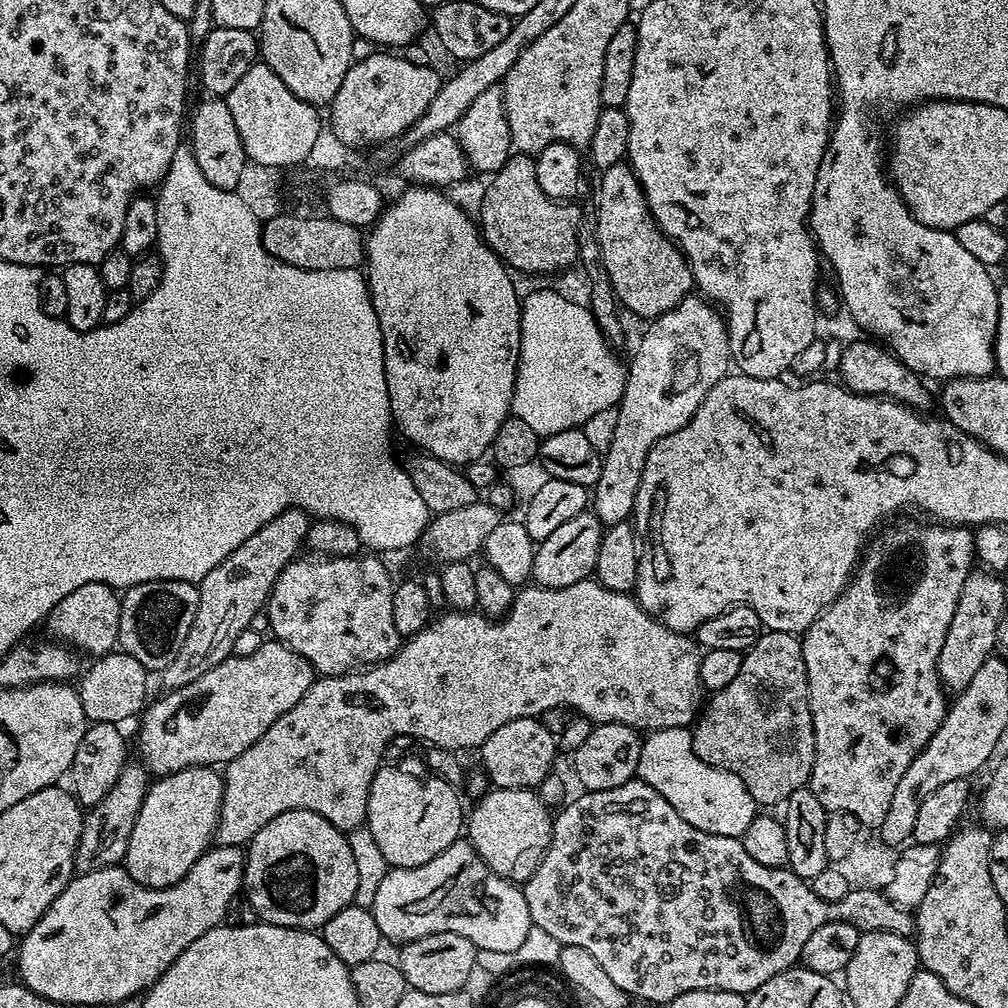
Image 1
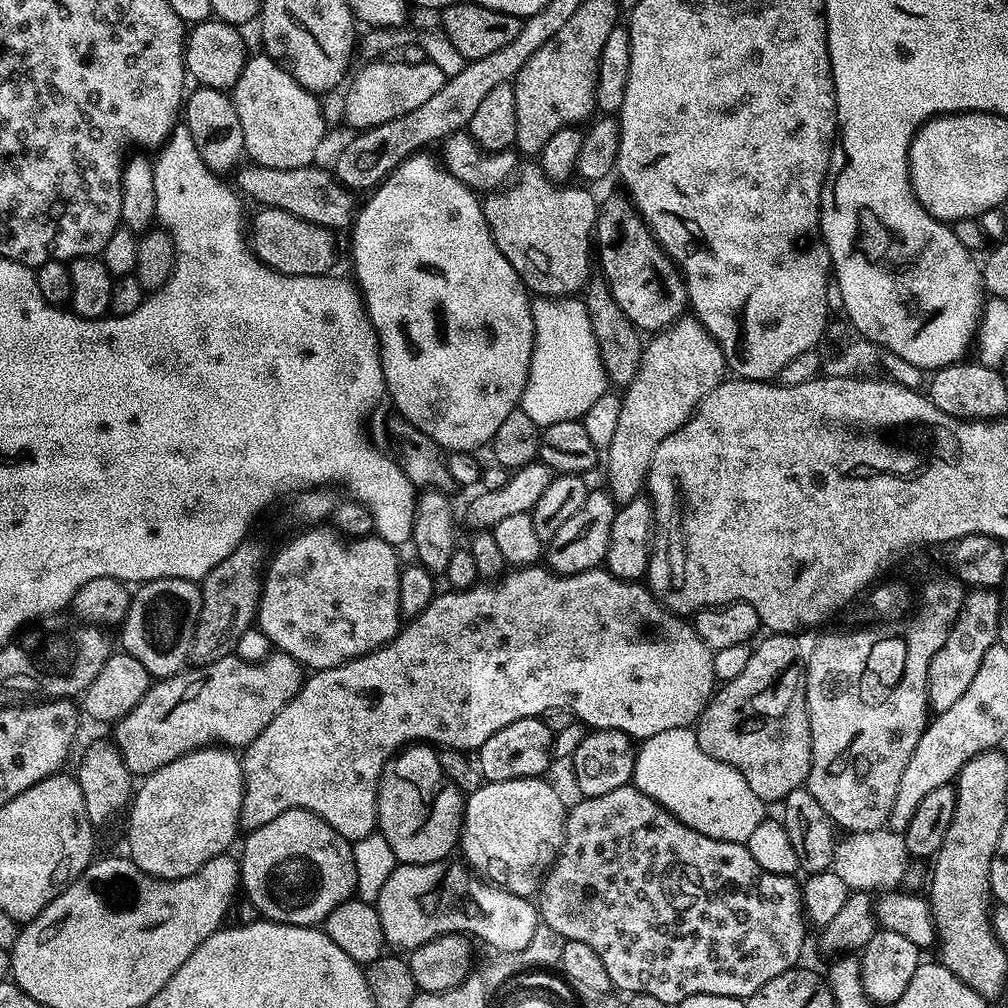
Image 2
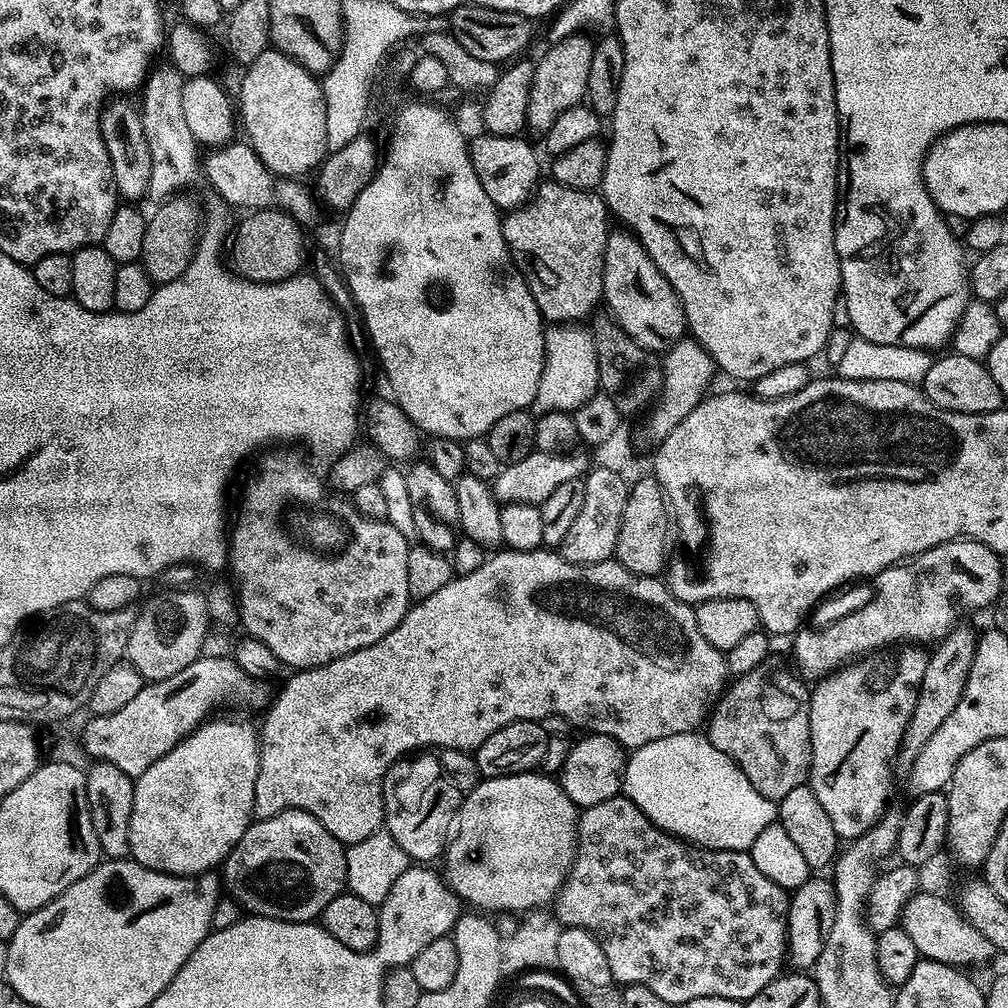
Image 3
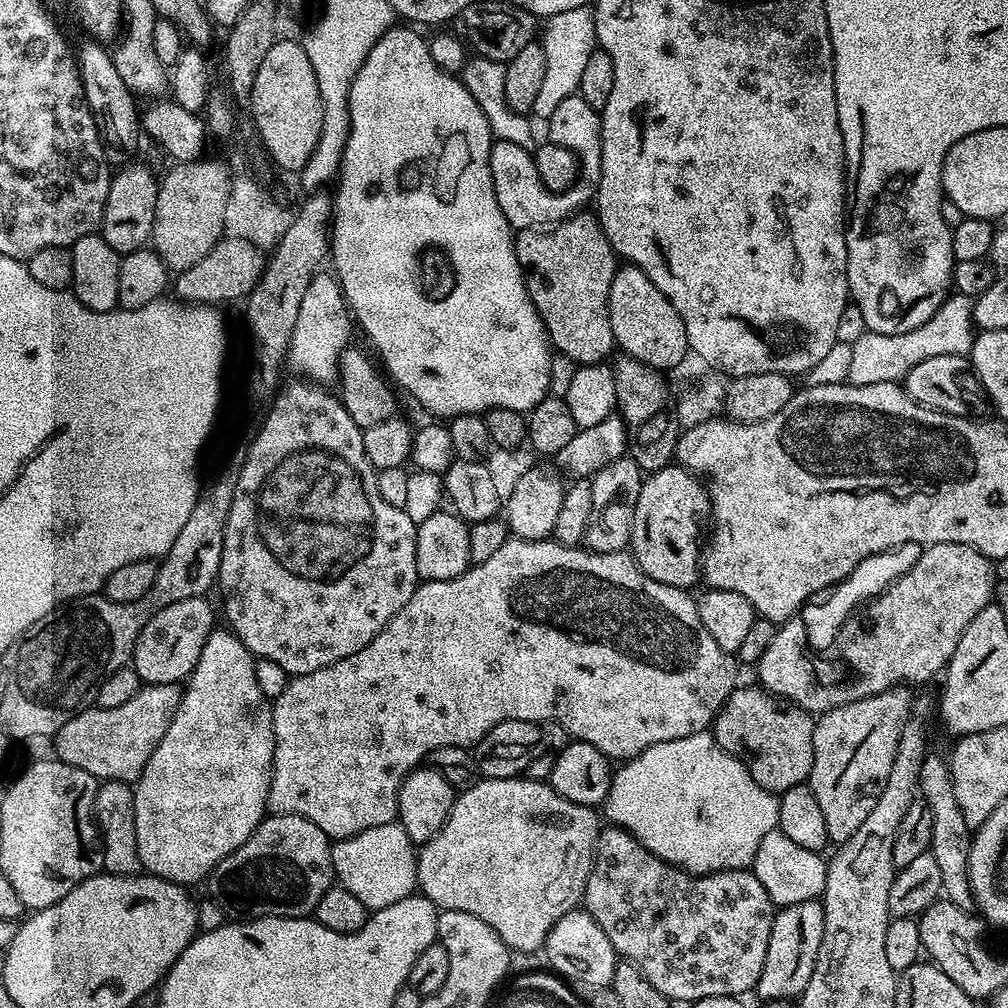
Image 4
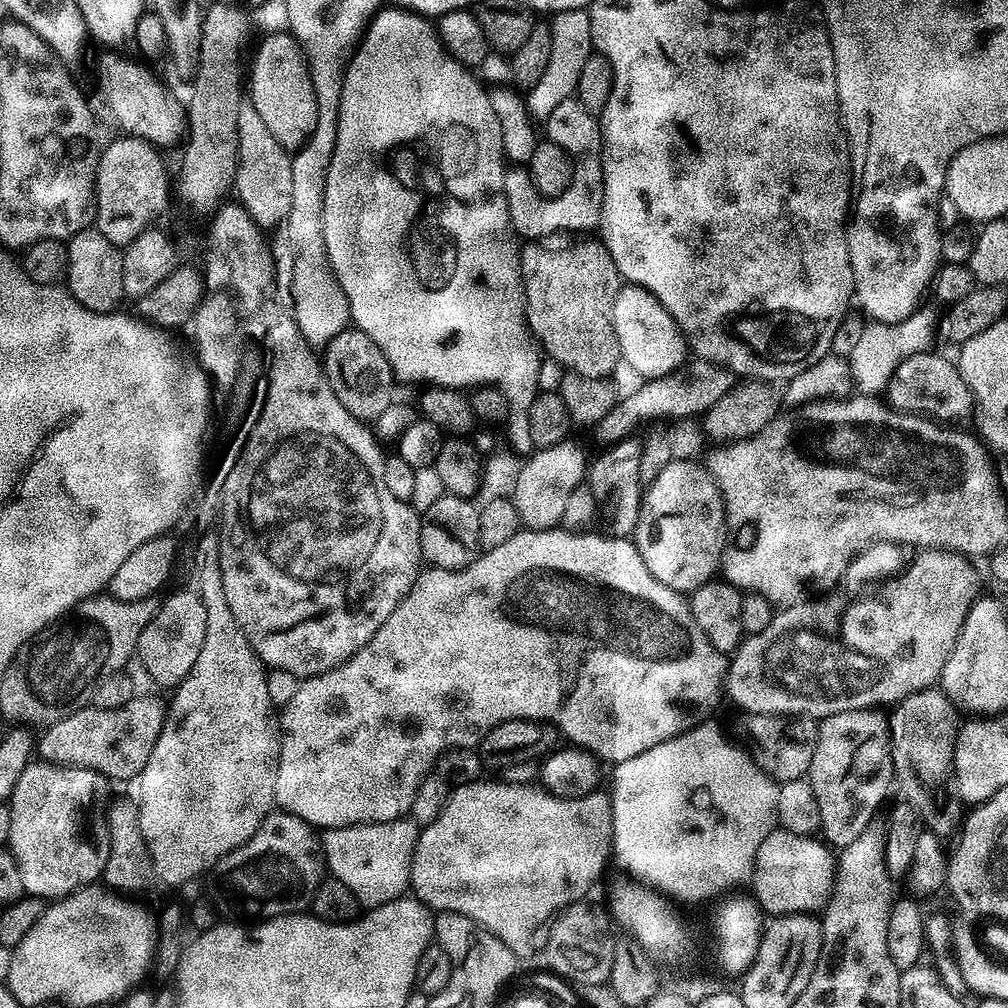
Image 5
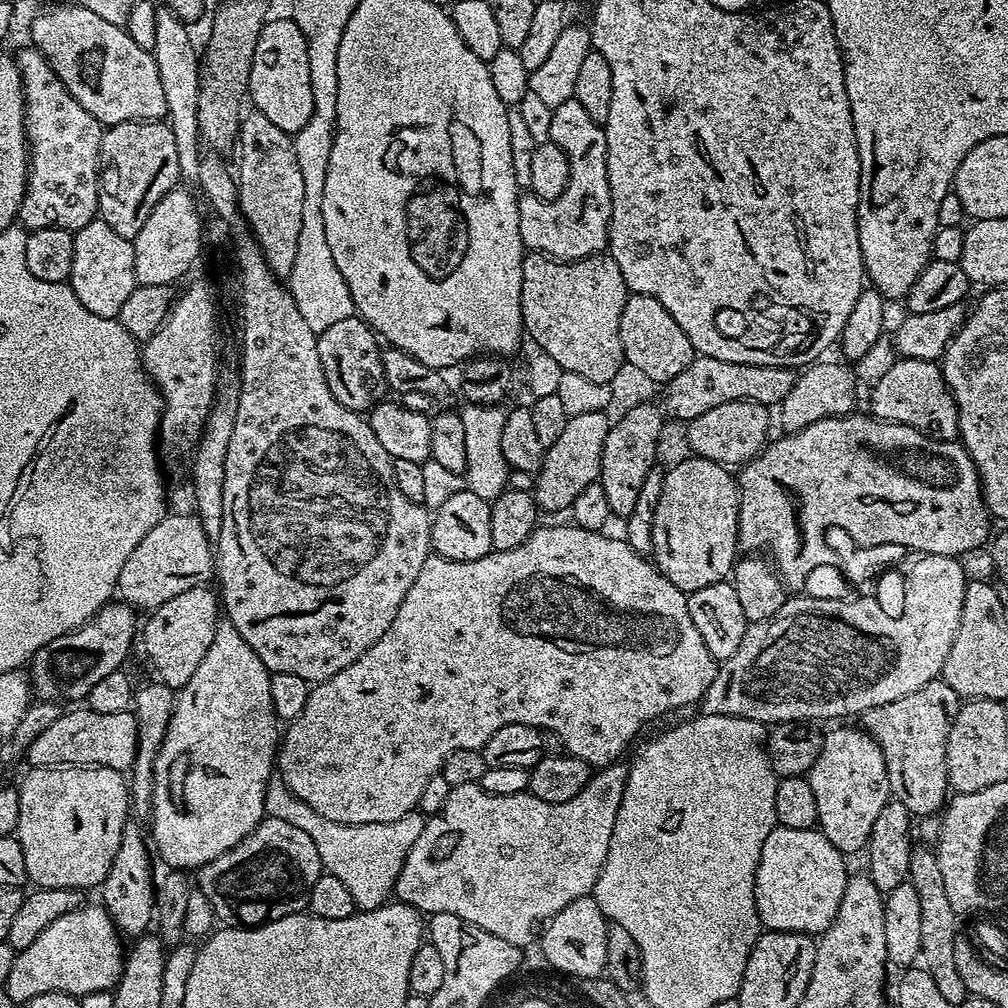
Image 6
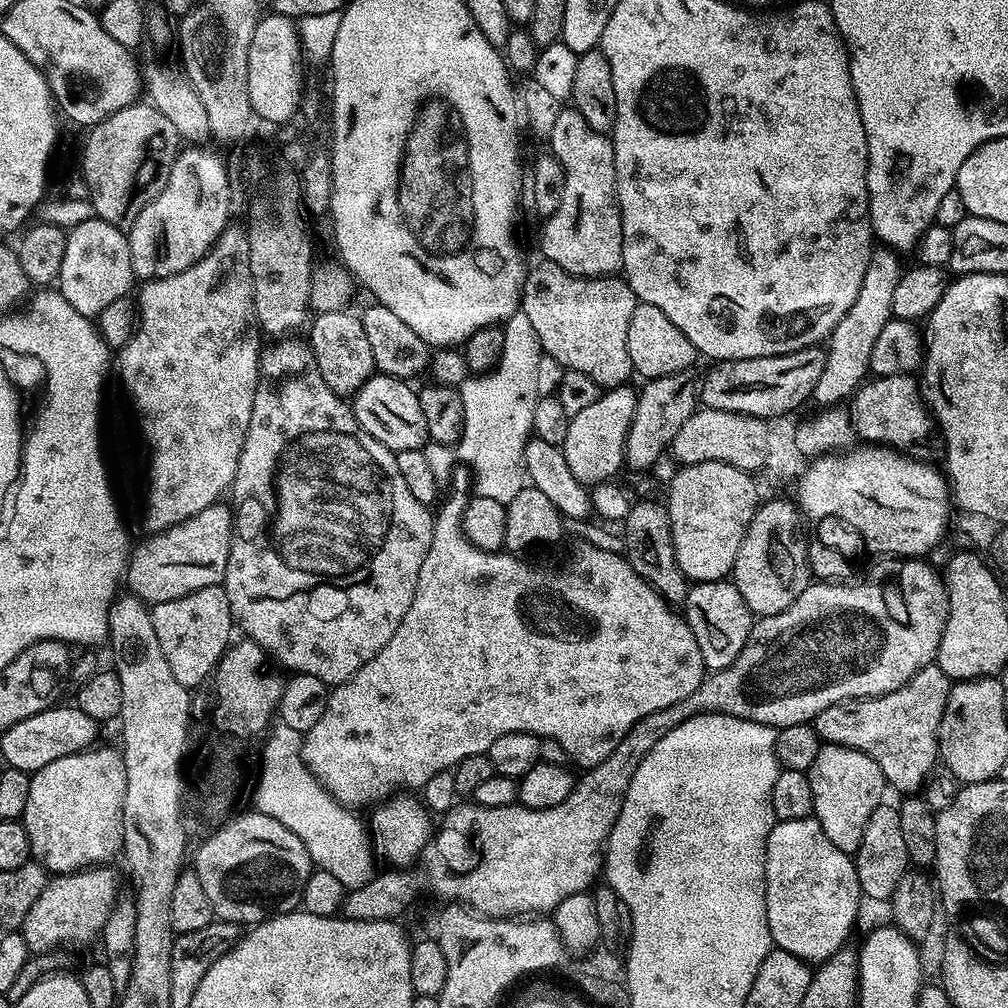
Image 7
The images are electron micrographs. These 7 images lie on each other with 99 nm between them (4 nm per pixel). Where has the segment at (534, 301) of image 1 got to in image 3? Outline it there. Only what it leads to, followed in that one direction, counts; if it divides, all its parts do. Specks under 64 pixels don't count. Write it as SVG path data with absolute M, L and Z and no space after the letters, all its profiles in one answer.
M552 326L544 334L544 374L540 379L535 407L540 412L575 413L582 402L598 392L599 366L593 337L570 326Z

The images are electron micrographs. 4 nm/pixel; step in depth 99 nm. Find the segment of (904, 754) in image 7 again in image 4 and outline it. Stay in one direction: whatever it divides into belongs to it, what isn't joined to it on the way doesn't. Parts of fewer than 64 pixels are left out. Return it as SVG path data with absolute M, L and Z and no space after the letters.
M930 754L924 759L918 792L934 814L934 834L930 853L934 861L938 862L943 895L954 906L971 909L974 897L972 883L968 880L968 855L974 832L973 829L966 826L966 818L962 818L962 810L958 810L958 798L954 798L954 786L949 765L945 761L943 764L936 754Z

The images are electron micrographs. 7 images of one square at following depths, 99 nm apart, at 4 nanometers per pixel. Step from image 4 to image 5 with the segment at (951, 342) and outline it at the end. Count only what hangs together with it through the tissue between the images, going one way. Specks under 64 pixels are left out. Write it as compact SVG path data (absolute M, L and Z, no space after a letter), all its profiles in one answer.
M921 306L908 320L897 324L871 321L866 326L850 352L848 351L847 359L855 389L865 395L875 395L887 389L892 381L894 370L898 370L898 366L906 362L906 358L919 352L929 351L933 347L932 339L936 336L936 312L932 308Z

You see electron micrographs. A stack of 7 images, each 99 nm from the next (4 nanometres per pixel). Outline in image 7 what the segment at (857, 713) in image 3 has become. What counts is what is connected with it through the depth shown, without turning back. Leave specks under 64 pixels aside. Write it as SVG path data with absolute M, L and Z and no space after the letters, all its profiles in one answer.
M821 743L807 773L810 778L810 790L814 794L814 819L822 826L822 830L826 830L826 838L830 838L830 842L834 842L838 850L855 854L858 846L862 846L862 834L866 830L866 822L870 822L870 814L874 814L874 810L885 799L886 781L882 765L874 762L874 758L870 758L866 753L853 748L841 744Z

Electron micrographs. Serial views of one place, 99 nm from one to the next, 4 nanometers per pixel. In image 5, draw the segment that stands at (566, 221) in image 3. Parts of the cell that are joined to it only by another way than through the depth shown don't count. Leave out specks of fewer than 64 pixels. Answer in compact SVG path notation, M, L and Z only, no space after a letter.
M588 238L577 239L580 240L577 244L568 244L565 248L547 248L544 242L528 242L521 247L520 276L524 279L524 313L528 316L528 328L541 349L567 371L590 377L611 377L616 363L619 365L622 360L612 321L614 298L622 287L622 277L606 246L596 238L584 239Z

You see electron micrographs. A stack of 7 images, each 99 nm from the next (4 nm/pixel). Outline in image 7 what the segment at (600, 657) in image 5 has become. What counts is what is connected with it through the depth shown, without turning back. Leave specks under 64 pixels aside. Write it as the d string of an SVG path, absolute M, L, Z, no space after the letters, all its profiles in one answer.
M456 500L442 504L439 505L440 513L437 511L432 521L430 550L426 550L422 570L418 570L414 602L410 602L410 610L406 610L406 618L402 618L398 630L394 630L394 638L390 638L390 642L386 642L386 646L382 646L382 650L378 650L378 654L370 658L370 662L366 662L366 666L357 670L346 683L337 684L329 691L322 718L314 722L310 731L303 733L304 767L337 803L346 808L361 810L367 804L379 806L405 790L412 790L408 788L422 790L426 782L434 778L434 774L449 771L455 764L462 762L462 758L470 758L470 754L487 753L488 748L494 746L494 738L502 738L502 734L528 732L531 736L553 736L566 750L573 765L581 764L584 770L593 768L614 751L622 738L626 738L630 726L634 726L638 718L646 718L646 714L654 714L654 710L662 710L662 706L674 706L674 702L682 702L682 698L698 690L706 675L702 650L698 650L698 642L694 642L694 634L687 620L628 565L627 559L619 551L611 552L596 544L576 544L565 554L560 568L539 568L536 564L520 560L524 558L519 555L504 550L484 552L474 547L465 538L460 526L464 504Z

